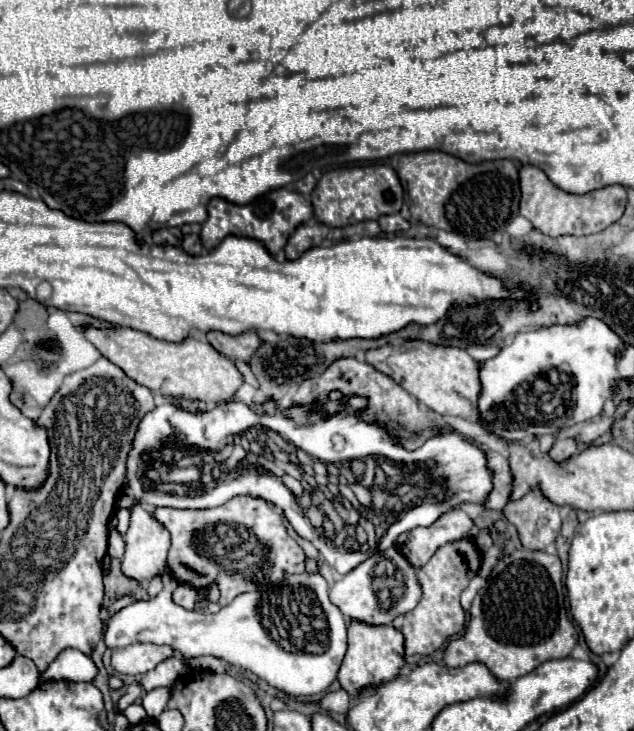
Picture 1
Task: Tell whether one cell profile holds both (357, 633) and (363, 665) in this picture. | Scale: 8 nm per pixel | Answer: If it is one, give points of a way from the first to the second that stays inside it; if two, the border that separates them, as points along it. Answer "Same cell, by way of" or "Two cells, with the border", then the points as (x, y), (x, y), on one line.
Same cell, by way of (359, 650)

